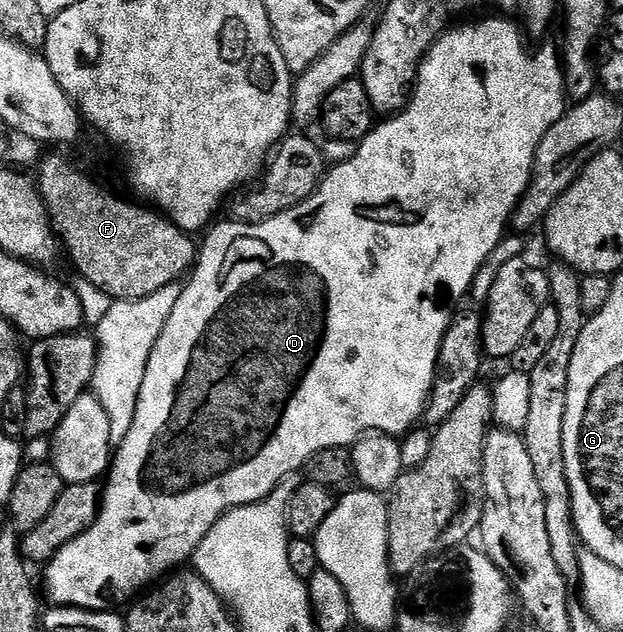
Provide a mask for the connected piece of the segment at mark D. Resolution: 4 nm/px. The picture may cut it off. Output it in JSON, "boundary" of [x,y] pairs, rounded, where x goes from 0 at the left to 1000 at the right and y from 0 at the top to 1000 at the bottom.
{"boundary":[[[796,28],[796,30],[803,30],[803,32],[770,32],[770,33],[767,33],[767,35],[766,35],[766,38],[745,38],[745,40],[742,40],[742,41],[740,41],[740,44],[732,44],[732,43],[734,43],[734,41],[726,41],[726,43],[721,43],[721,46],[719,46],[719,49],[717,49],[717,51],[714,51],[714,52],[713,52],[713,55],[711,55],[711,57],[705,57],[705,59],[703,59],[703,60],[701,60],[701,63],[700,63],[700,65],[698,65],[698,66],[697,66],[697,68],[695,68],[695,70],[693,70],[693,76],[692,76],[692,79],[689,79],[689,82],[685,82],[685,84],[684,84],[684,87],[681,87],[681,97],[677,97],[677,98],[676,98],[676,101],[674,101],[674,112],[673,112],[673,114],[669,114],[669,117],[668,117],[668,130],[666,130],[666,134],[665,134],[665,144],[663,144],[663,146],[661,146],[661,147],[660,147],[660,152],[658,152],[658,163],[657,163],[657,165],[655,165],[655,166],[653,166],[653,169],[650,169],[650,171],[648,171],[648,172],[647,172],[647,174],[644,174],[644,176],[640,176],[640,177],[637,177],[637,179],[634,179],[634,180],[629,180],[629,182],[624,182],[624,184],[623,184],[623,185],[621,185],[621,187],[616,187],[616,188],[612,188],[612,190],[616,190],[616,191],[613,191],[613,193],[612,193],[612,196],[610,196],[610,191],[608,191],[608,195],[605,195],[605,196],[604,196],[604,198],[602,198],[602,201],[599,201],[599,204],[597,204],[597,209],[596,209],[596,212],[594,212],[594,214],[592,214],[592,215],[591,215],[591,217],[589,217],[589,218],[586,218],[586,220],[584,220],[584,222],[579,222],[579,223],[576,223],[576,226],[573,226],[573,229],[571,229],[571,242],[570,242],[570,244],[568,244],[568,247],[567,247],[567,248],[565,248],[565,250],[562,250],[562,253],[560,253],[560,255],[549,255],[549,256],[546,256],[546,258],[541,258],[541,259],[539,259],[539,261],[538,261],[538,263],[533,263],[533,264],[528,264],[528,266],[526,266],[526,267],[525,267],[525,271],[522,271],[522,274],[520,274],[520,277],[518,277],[518,280],[517,280],[517,283],[515,283],[515,286],[514,286],[514,290],[512,290],[512,291],[509,291],[509,294],[507,294],[507,297],[506,297],[506,301],[502,301],[502,304],[501,304],[501,305],[499,305],[499,307],[496,307],[496,309],[494,309],[494,310],[493,310],[493,312],[491,312],[491,313],[490,313],[490,315],[488,315],[488,316],[486,316],[486,318],[485,318],[485,321],[482,321],[482,323],[480,323],[480,324],[478,324],[478,326],[472,326],[472,328],[470,328],[470,329],[467,329],[467,331],[465,331],[465,332],[459,332],[459,334],[457,334],[457,335],[454,335],[454,337],[453,337],[453,339],[446,339],[446,340],[445,340],[445,342],[441,342],[441,343],[440,343],[440,345],[433,345],[433,347],[432,347],[432,348],[429,348],[429,350],[427,350],[427,351],[421,351],[421,353],[419,353],[419,354],[387,354],[387,353],[384,353],[384,351],[364,351],[364,353],[366,353],[366,354],[353,354],[353,356],[350,356],[350,354],[352,354],[352,353],[348,353],[348,354],[347,354],[347,356],[345,356],[345,358],[340,358],[340,359],[335,359],[335,361],[334,361],[334,362],[332,362],[332,367],[331,367],[331,372],[334,372],[334,375],[331,375],[331,377],[329,377],[329,380],[327,380],[327,386],[326,386],[326,380],[324,380],[324,384],[323,384],[323,386],[321,386],[321,388],[319,388],[319,392],[318,392],[318,410],[316,410],[316,413],[315,413],[315,416],[313,416],[313,419],[311,419],[311,422],[310,422],[310,426],[308,426],[308,429],[307,429],[307,432],[305,432],[305,441],[303,441],[303,443],[302,443],[302,445],[300,445],[300,448],[297,448],[297,449],[295,449],[295,451],[294,451],[294,462],[292,462],[292,465],[291,465],[291,470],[289,470],[289,472],[286,472],[286,478],[284,478],[284,483],[283,483],[283,484],[279,484],[279,491],[278,491],[278,495],[276,495],[276,497],[273,497],[273,503],[271,503],[271,506],[270,506],[270,508],[268,508],[268,509],[266,509],[266,513],[265,513],[265,519],[263,519],[263,521],[262,521],[262,522],[260,522],[260,528],[258,528],[258,533],[257,533],[257,535],[254,535],[254,541],[252,541],[252,546],[250,546],[250,547],[247,547],[247,554],[246,554],[246,559],[244,559],[244,560],[241,560],[241,570],[239,570],[239,578],[238,578],[238,581],[234,581],[234,592],[233,592],[233,603],[231,603],[231,604],[230,604],[230,606],[228,606],[228,617],[226,617],[226,622],[225,622],[225,623],[222,623],[222,636],[220,636],[220,649],[218,649],[218,650],[215,650],[215,661],[213,661],[213,672],[212,672],[212,674],[209,674],[209,680],[207,680],[207,685],[205,685],[205,687],[202,687],[202,693],[201,693],[201,696],[199,696],[199,698],[196,698],[196,701],[194,701],[194,703],[193,703],[193,704],[191,704],[191,706],[189,706],[189,707],[188,707],[188,709],[186,709],[186,710],[185,710],[185,715],[183,715],[183,726],[181,726],[181,728],[180,728],[180,729],[178,729],[178,734],[177,734],[177,745],[175,745],[175,747],[173,747],[173,748],[172,748],[172,753],[170,753],[170,761],[172,761],[172,759],[173,759],[173,772],[172,772],[172,766],[170,766],[170,771],[169,771],[169,772],[167,772],[167,774],[165,774],[165,778],[164,778],[164,790],[162,790],[162,794],[161,794],[161,810],[159,810],[159,812],[157,812],[157,815],[154,815],[154,824],[151,824],[151,826],[149,826],[149,828],[148,828],[148,831],[146,831],[146,832],[143,832],[143,835],[141,835],[141,837],[138,837],[138,839],[136,839],[136,840],[135,840],[135,843],[133,843],[133,845],[132,845],[132,847],[130,847],[130,848],[127,848],[127,850],[125,850],[125,851],[119,851],[119,858],[112,858],[112,859],[111,859],[111,861],[108,861],[108,862],[106,862],[106,864],[100,864],[100,870],[98,870],[98,872],[96,872],[96,875],[93,875],[93,877],[91,877],[91,880],[90,880],[90,881],[88,881],[88,883],[85,883],[85,884],[83,884],[83,886],[80,886],[80,888],[77,888],[77,891],[75,891],[75,894],[74,894],[74,897],[72,897],[72,899],[71,899],[71,900],[69,900],[69,905],[71,905],[71,903],[72,903],[72,905],[71,905],[71,930],[72,930],[72,934],[74,934],[74,935],[77,935],[77,943],[79,943],[79,946],[80,946],[80,948],[83,948],[83,951],[82,951],[82,954],[83,954],[83,956],[85,956],[85,957],[90,957],[90,959],[114,959],[114,960],[119,960],[119,962],[136,962],[136,964],[138,964],[138,965],[144,965],[144,967],[146,967],[146,968],[170,968],[170,967],[175,967],[175,965],[180,965],[180,964],[185,964],[185,962],[186,962],[186,960],[188,960],[188,959],[193,959],[193,957],[186,957],[186,956],[199,956],[199,954],[201,954],[201,956],[199,956],[199,957],[204,957],[204,956],[205,956],[205,954],[207,954],[207,951],[210,951],[210,949],[212,949],[212,948],[213,948],[213,945],[217,945],[217,943],[218,943],[218,941],[220,941],[220,940],[225,940],[225,938],[230,938],[230,937],[231,937],[231,935],[233,935],[233,932],[236,932],[236,930],[238,930],[238,929],[239,929],[239,927],[244,927],[244,926],[249,926],[249,924],[250,924],[250,922],[252,922],[252,919],[255,919],[255,918],[257,918],[257,916],[258,916],[258,915],[263,915],[263,913],[268,913],[268,911],[270,911],[270,910],[271,910],[271,907],[274,907],[274,905],[276,905],[276,903],[278,903],[278,900],[276,900],[276,902],[274,902],[274,899],[276,899],[276,897],[279,897],[279,896],[281,896],[281,892],[295,892],[295,891],[299,891],[299,889],[300,889],[300,886],[302,886],[302,891],[303,891],[303,888],[307,888],[307,886],[308,886],[308,884],[310,884],[310,881],[313,881],[313,877],[315,877],[315,866],[316,866],[316,864],[318,864],[318,862],[319,862],[319,861],[321,861],[321,859],[323,859],[323,858],[324,858],[324,851],[331,851],[331,845],[332,845],[332,843],[334,843],[334,840],[335,840],[335,839],[337,839],[337,837],[340,837],[340,834],[342,834],[342,832],[343,832],[343,831],[345,831],[345,829],[348,829],[348,828],[350,828],[350,826],[352,826],[352,824],[353,824],[353,823],[355,823],[355,821],[356,821],[356,820],[358,820],[358,818],[360,818],[360,816],[361,816],[361,815],[363,815],[363,813],[364,813],[364,810],[372,810],[372,809],[376,809],[376,807],[377,807],[377,805],[379,805],[379,804],[387,804],[387,802],[388,802],[388,801],[395,801],[395,799],[396,799],[396,797],[413,797],[413,796],[414,796],[414,794],[416,794],[416,793],[417,793],[417,791],[425,791],[425,788],[427,788],[427,786],[430,786],[430,785],[432,785],[432,782],[435,782],[435,778],[437,778],[437,777],[438,777],[438,775],[440,775],[440,774],[443,774],[443,772],[445,772],[445,771],[446,771],[446,767],[449,767],[449,766],[451,766],[451,764],[453,764],[453,761],[456,761],[456,758],[459,758],[459,755],[461,755],[461,753],[462,753],[462,752],[465,752],[465,750],[467,750],[467,747],[482,747],[482,745],[483,745],[483,742],[486,742],[486,741],[488,741],[488,739],[490,739],[490,736],[493,736],[493,731],[494,731],[494,728],[496,728],[496,725],[498,725],[498,723],[499,723],[499,722],[502,722],[502,720],[504,720],[504,718],[510,718],[510,712],[523,712],[523,710],[525,710],[525,709],[559,709],[559,707],[560,707],[560,706],[563,706],[563,704],[567,704],[567,703],[570,703],[570,701],[571,701],[571,698],[573,698],[573,696],[576,696],[576,695],[579,695],[579,691],[583,691],[583,690],[584,690],[584,688],[586,688],[586,687],[615,687],[615,688],[618,688],[618,690],[632,690],[632,691],[637,691],[637,693],[642,693],[642,691],[647,691],[647,690],[648,690],[648,688],[650,688],[650,687],[653,687],[653,685],[657,685],[657,684],[660,684],[660,682],[663,682],[663,679],[666,679],[666,677],[668,677],[668,676],[669,676],[669,672],[673,672],[673,671],[668,671],[668,669],[671,669],[671,668],[673,668],[673,665],[674,665],[674,657],[677,657],[677,655],[679,655],[679,652],[681,652],[681,644],[684,644],[684,642],[685,642],[685,639],[687,639],[687,633],[689,633],[689,639],[690,639],[690,628],[692,628],[692,627],[693,627],[693,625],[695,625],[695,620],[697,620],[697,609],[698,609],[698,606],[700,606],[700,603],[701,603],[701,600],[700,600],[700,574],[701,574],[701,573],[703,573],[703,560],[705,560],[705,559],[706,559],[706,549],[708,549],[708,547],[709,547],[709,535],[711,535],[711,533],[713,533],[713,530],[714,530],[714,528],[716,528],[716,522],[717,522],[717,521],[719,521],[719,513],[721,513],[721,509],[724,509],[724,506],[726,506],[726,503],[727,503],[727,498],[729,498],[729,486],[727,486],[727,487],[726,487],[726,481],[724,481],[724,475],[726,475],[726,473],[732,473],[732,475],[738,475],[738,473],[742,473],[742,472],[743,472],[743,468],[746,468],[746,470],[750,470],[750,468],[751,468],[751,467],[753,467],[753,464],[756,464],[756,459],[758,459],[758,448],[759,448],[759,446],[761,446],[761,440],[762,440],[762,438],[764,438],[764,435],[766,435],[766,434],[767,434],[767,427],[769,427],[769,426],[770,426],[770,422],[772,422],[772,421],[774,421],[774,415],[780,415],[780,408],[787,408],[787,402],[793,402],[793,389],[799,389],[799,383],[801,383],[801,381],[803,381],[803,380],[806,380],[806,378],[809,378],[809,375],[811,375],[811,372],[812,372],[812,369],[814,369],[814,367],[815,367],[815,366],[817,366],[817,361],[819,361],[819,350],[820,350],[820,348],[822,348],[822,347],[823,347],[823,342],[825,342],[825,337],[827,337],[827,332],[828,332],[828,326],[830,326],[830,323],[833,323],[833,320],[835,320],[835,315],[836,315],[836,313],[839,313],[839,312],[841,312],[841,304],[843,304],[843,302],[844,302],[844,301],[846,301],[846,299],[848,299],[848,291],[849,291],[849,290],[851,290],[851,286],[852,286],[852,285],[854,285],[854,269],[856,269],[856,266],[859,266],[859,264],[860,264],[860,239],[862,239],[862,237],[864,237],[864,231],[865,231],[865,229],[867,229],[867,226],[868,226],[868,225],[870,225],[870,218],[872,218],[872,217],[873,217],[873,214],[875,214],[875,212],[876,212],[876,206],[878,206],[878,204],[880,204],[880,201],[883,201],[883,199],[884,199],[884,196],[888,196],[888,195],[889,195],[889,193],[896,193],[896,191],[897,191],[897,190],[899,190],[899,188],[900,188],[900,187],[904,187],[904,185],[905,185],[905,180],[907,180],[907,176],[909,176],[909,141],[907,141],[907,136],[905,136],[905,103],[904,103],[904,100],[902,100],[902,89],[900,89],[900,84],[899,84],[899,82],[897,82],[897,81],[894,81],[894,78],[892,78],[892,82],[891,82],[891,79],[889,79],[889,78],[886,78],[886,76],[867,76],[867,78],[864,78],[864,79],[862,79],[862,82],[848,82],[848,76],[846,76],[846,73],[844,73],[844,71],[841,71],[841,63],[843,63],[843,65],[844,65],[844,57],[843,57],[843,52],[841,52],[841,51],[839,51],[839,49],[836,49],[836,46],[835,46],[835,44],[833,44],[833,43],[831,43],[831,38],[830,38],[830,33],[828,33],[828,32],[827,32],[827,30],[822,30],[822,28]]]}

